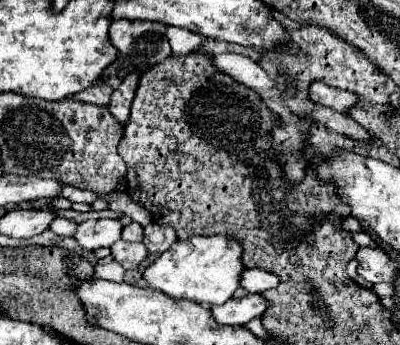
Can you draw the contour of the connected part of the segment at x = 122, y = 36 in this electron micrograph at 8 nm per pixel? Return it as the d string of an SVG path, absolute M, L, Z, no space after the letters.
M112 20L110 24L110 42L118 48L116 60L104 70L102 82L108 84L112 78L118 78L120 82L134 72L146 72L152 66L166 60L170 52L170 44L166 38L166 26L160 22L146 22L146 20Z

